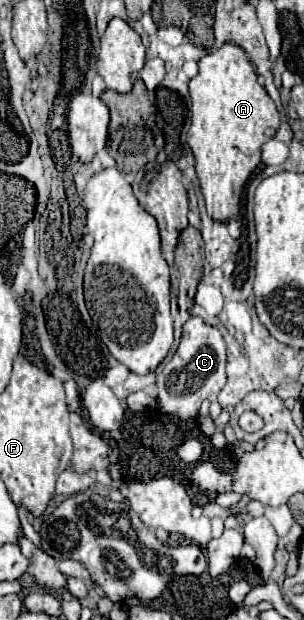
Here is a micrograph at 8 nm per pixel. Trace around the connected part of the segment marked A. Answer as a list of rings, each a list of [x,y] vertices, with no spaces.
[[[224,44],[220,50],[204,56],[200,62],[200,72],[190,80],[190,96],[192,96],[192,126],[188,132],[188,144],[196,158],[196,174],[200,180],[200,190],[206,202],[208,216],[212,220],[224,220],[238,216],[240,200],[248,178],[254,168],[260,164],[260,146],[270,140],[280,124],[280,116],[276,104],[266,94],[266,90],[256,82],[254,66],[244,56],[244,50],[234,44]]]

